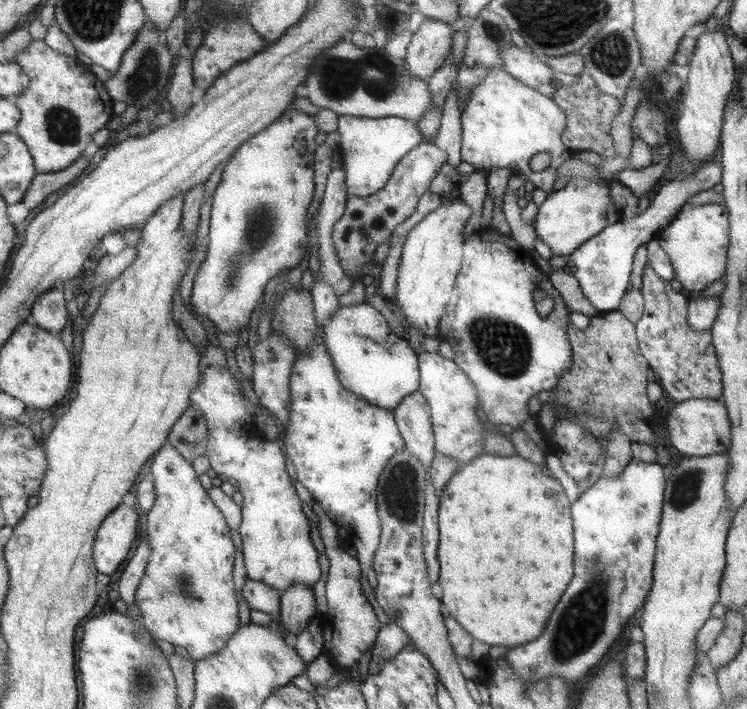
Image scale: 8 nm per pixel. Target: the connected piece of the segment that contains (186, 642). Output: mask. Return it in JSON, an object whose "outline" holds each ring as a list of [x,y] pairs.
{"outline":[[[165,444],[155,456],[153,474],[157,484],[157,504],[147,514],[145,534],[153,544],[151,564],[137,592],[137,606],[143,612],[145,628],[157,638],[173,646],[183,646],[193,660],[203,660],[211,654],[219,654],[241,628],[241,608],[237,598],[237,586],[233,580],[237,548],[231,540],[231,524],[221,514],[219,506],[211,498],[211,492],[201,484],[199,474],[175,444]]]}

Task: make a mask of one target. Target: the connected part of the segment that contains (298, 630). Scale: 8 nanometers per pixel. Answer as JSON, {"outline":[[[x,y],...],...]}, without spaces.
{"outline":[[[295,584],[283,592],[283,616],[281,622],[291,634],[303,634],[309,630],[317,614],[317,600],[311,586]]]}

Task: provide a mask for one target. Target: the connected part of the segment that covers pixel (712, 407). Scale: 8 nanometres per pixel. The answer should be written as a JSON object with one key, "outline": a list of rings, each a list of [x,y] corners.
{"outline":[[[685,400],[677,402],[669,408],[667,420],[667,436],[669,444],[685,458],[693,456],[713,456],[713,454],[727,454],[731,446],[731,422],[727,416],[727,408],[719,400]]]}

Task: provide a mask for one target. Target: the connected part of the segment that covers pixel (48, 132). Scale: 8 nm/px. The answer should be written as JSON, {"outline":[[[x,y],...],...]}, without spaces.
{"outline":[[[33,40],[27,50],[17,54],[17,62],[31,76],[31,86],[15,102],[23,112],[17,134],[29,144],[41,174],[63,172],[83,156],[87,146],[95,142],[95,134],[111,122],[115,98],[91,66],[55,50],[45,40]]]}

